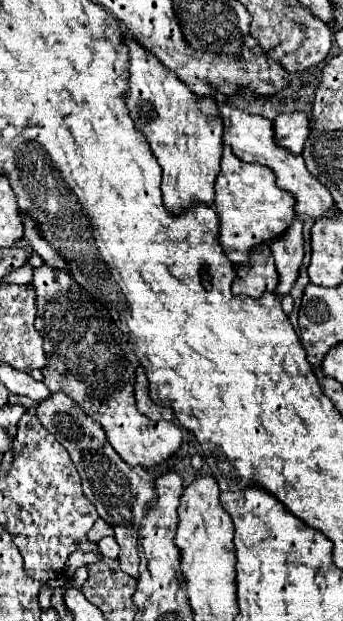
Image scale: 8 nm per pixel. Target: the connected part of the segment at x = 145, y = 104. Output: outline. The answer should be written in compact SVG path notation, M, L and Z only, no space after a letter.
M125 40L131 58L131 76L127 92L127 108L137 122L137 128L149 140L155 158L163 168L163 204L171 214L181 214L193 204L213 204L213 184L219 174L219 160L223 150L223 126L221 118L211 118L205 112L203 102L167 70L151 52L139 46L135 40Z

